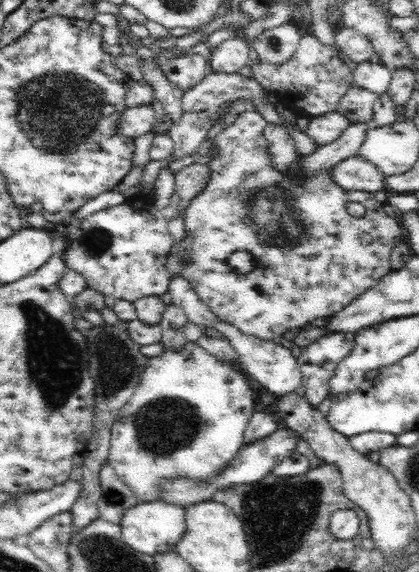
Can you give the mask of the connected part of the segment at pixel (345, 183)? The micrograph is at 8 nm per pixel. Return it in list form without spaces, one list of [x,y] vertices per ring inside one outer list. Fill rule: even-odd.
[[[355,155],[335,165],[330,171],[333,185],[345,191],[369,191],[372,194],[383,189],[382,175],[365,160]]]

